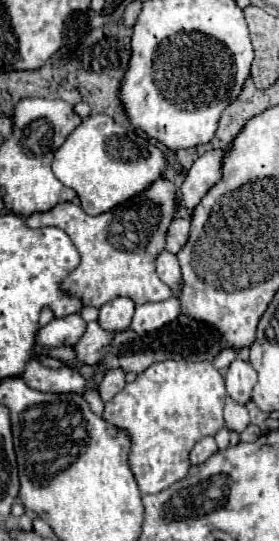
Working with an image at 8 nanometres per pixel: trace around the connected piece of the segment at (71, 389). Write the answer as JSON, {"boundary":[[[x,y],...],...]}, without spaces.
{"boundary":[[[36,359],[26,365],[22,379],[28,387],[44,393],[84,393],[86,387],[86,379],[78,371],[68,367],[48,369]]]}

